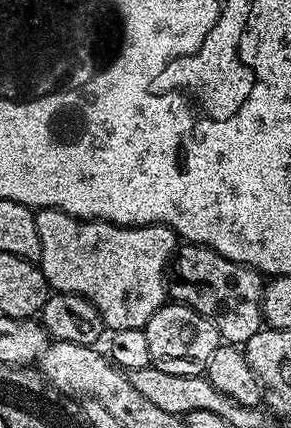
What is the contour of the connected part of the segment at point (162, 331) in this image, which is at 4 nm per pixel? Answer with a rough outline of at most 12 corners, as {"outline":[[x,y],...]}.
{"outline":[[182,302],[143,326],[151,367],[207,373],[220,331]]}

